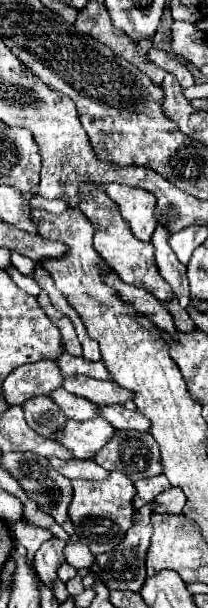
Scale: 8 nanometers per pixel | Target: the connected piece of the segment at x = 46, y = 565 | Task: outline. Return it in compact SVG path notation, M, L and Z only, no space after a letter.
M51 538L35 554L35 570L51 592L53 592L53 582L57 580L57 568L65 562L63 548L65 548L63 540Z

